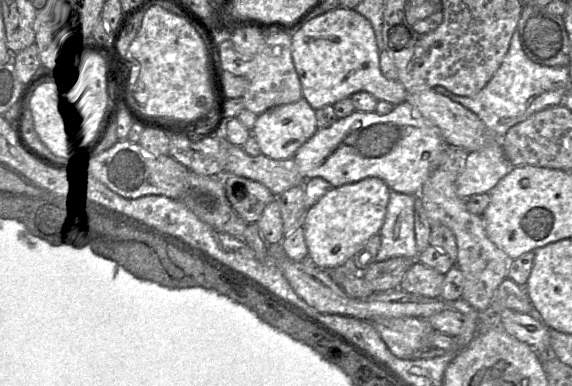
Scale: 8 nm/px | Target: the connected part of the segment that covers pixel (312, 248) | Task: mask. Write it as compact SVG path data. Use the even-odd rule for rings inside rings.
M368 177L331 188L303 217L308 260L323 269L350 263L364 243L380 232L384 224L391 189L380 178Z

